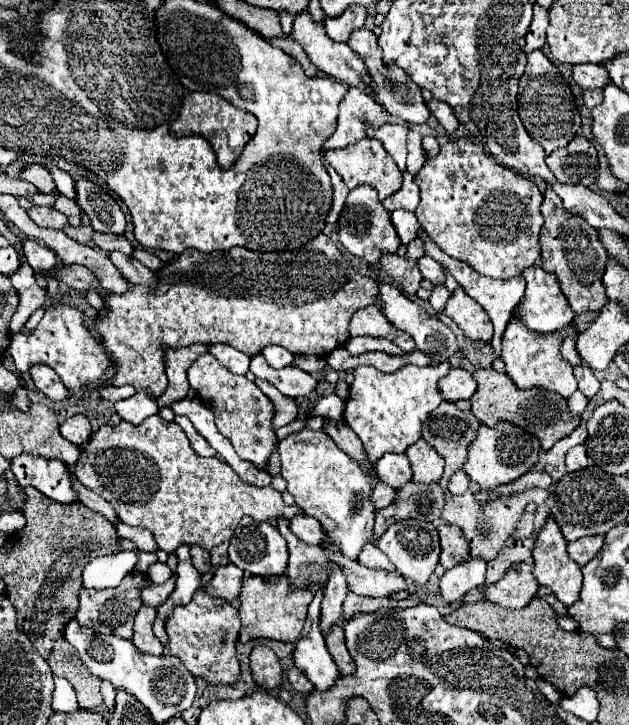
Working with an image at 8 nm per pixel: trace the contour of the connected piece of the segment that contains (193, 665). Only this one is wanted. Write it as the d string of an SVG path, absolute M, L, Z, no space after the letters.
M198 589L192 601L174 607L172 615L164 621L168 633L168 653L178 657L192 677L200 677L212 685L232 685L240 677L240 665L236 657L236 643L240 637L238 611L224 599L212 597L206 589Z

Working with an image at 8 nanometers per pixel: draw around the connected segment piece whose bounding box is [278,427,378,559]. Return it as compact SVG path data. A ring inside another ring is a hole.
M308 427L282 439L278 443L278 453L282 461L280 475L288 483L288 493L294 497L296 505L304 509L306 515L316 517L328 533L324 547L334 545L346 557L356 559L360 549L372 541L372 521L376 509L372 509L370 495L378 477L364 477L360 467L336 447L330 435Z

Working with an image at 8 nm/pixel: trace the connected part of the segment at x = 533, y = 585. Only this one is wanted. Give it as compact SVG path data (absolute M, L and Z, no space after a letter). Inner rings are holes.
M516 563L512 565L500 581L486 587L484 595L488 601L504 605L506 609L522 609L536 597L540 585L532 575L532 565Z

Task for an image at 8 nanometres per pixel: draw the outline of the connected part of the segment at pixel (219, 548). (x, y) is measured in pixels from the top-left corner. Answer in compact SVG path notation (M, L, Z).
M224 541L224 543L216 545L216 547L212 547L210 553L212 553L212 561L210 561L212 567L228 565L228 563L230 563L230 561L228 561L228 541Z

